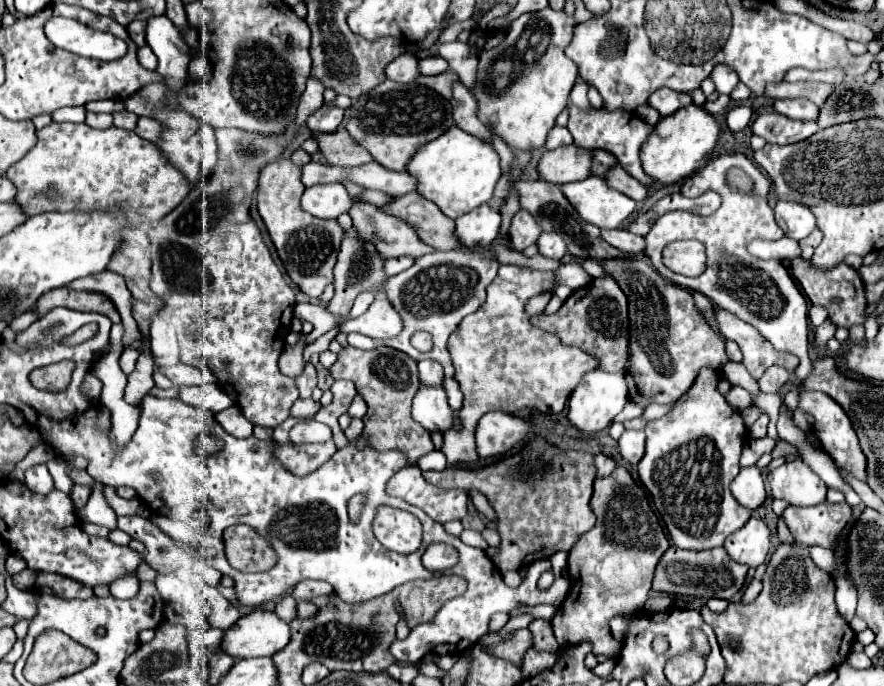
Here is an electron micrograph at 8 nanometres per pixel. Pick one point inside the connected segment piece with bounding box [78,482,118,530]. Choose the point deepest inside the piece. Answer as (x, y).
(97, 510)

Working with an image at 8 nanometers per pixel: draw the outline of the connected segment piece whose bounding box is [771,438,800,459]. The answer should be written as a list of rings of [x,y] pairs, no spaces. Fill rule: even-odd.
[[[777,438],[777,440],[777,444],[774,450],[771,452],[773,459],[786,456],[788,454],[792,454],[796,456],[796,458],[800,458],[800,452],[796,450],[796,446],[793,446],[783,440],[780,440],[779,438]]]

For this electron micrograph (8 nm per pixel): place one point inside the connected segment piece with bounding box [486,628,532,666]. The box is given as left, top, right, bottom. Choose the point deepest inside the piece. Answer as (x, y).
(513, 650)

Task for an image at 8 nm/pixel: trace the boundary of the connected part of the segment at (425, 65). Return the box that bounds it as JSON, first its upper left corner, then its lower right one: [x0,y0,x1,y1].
[418,56,448,76]

